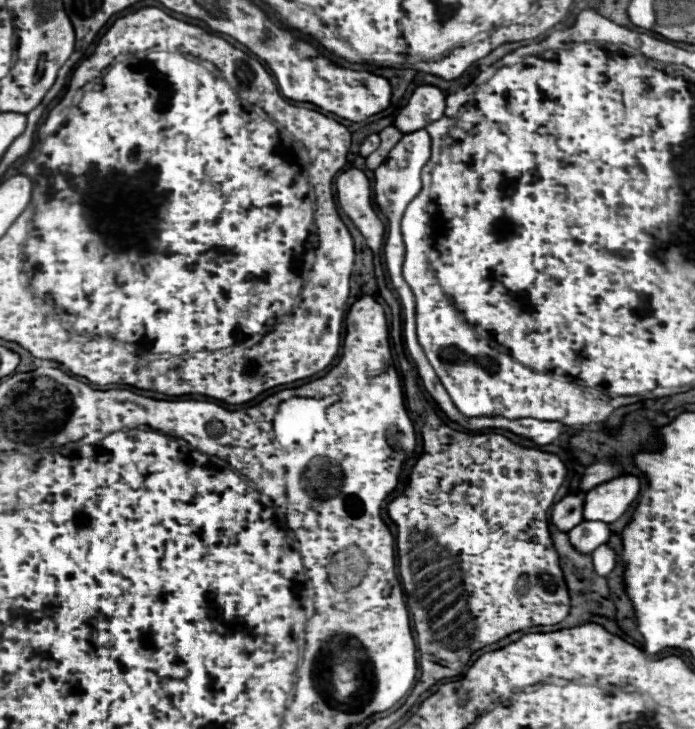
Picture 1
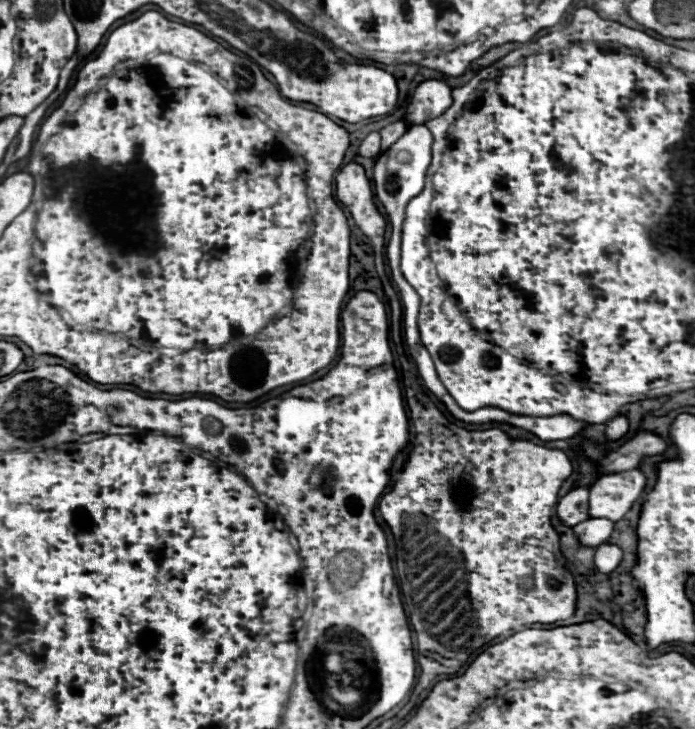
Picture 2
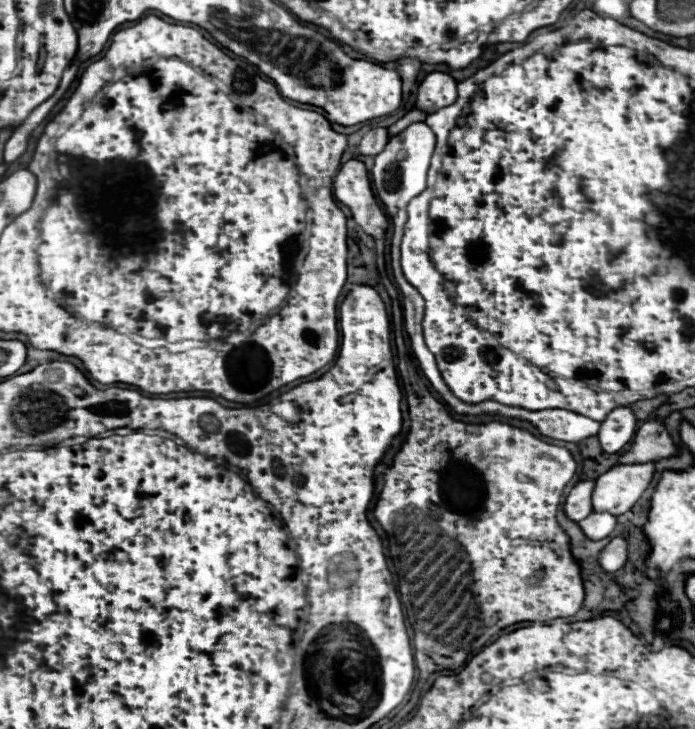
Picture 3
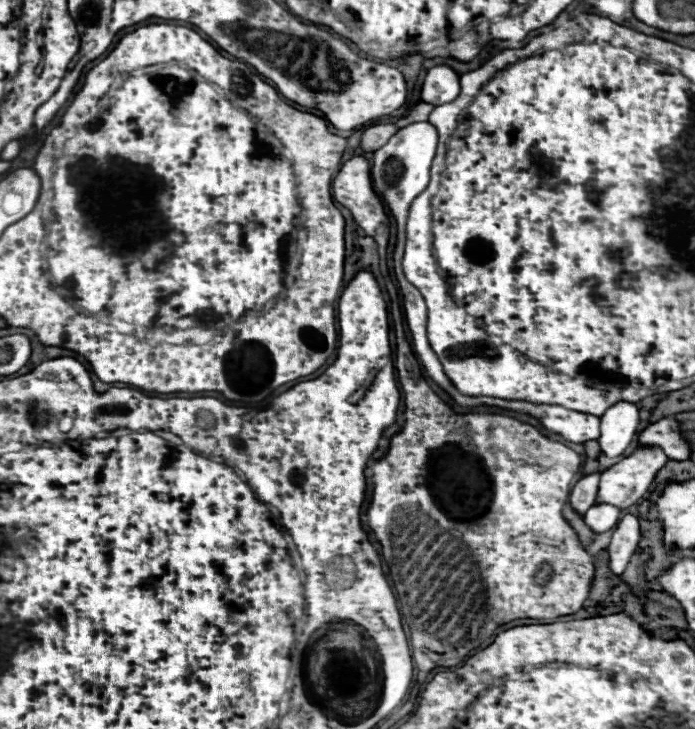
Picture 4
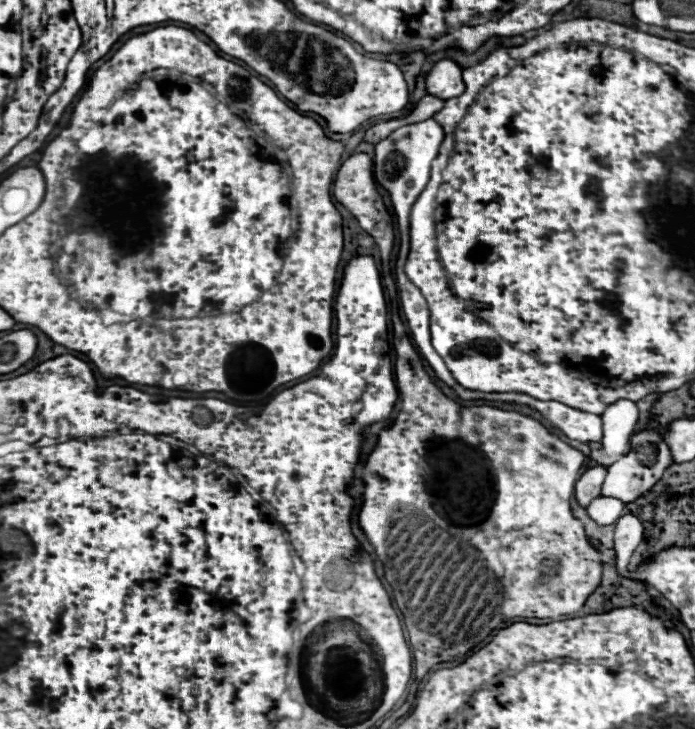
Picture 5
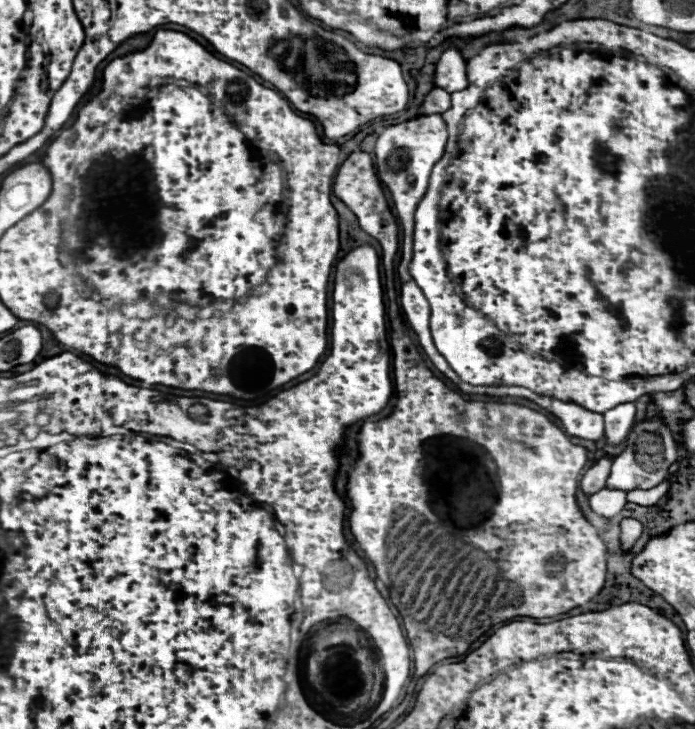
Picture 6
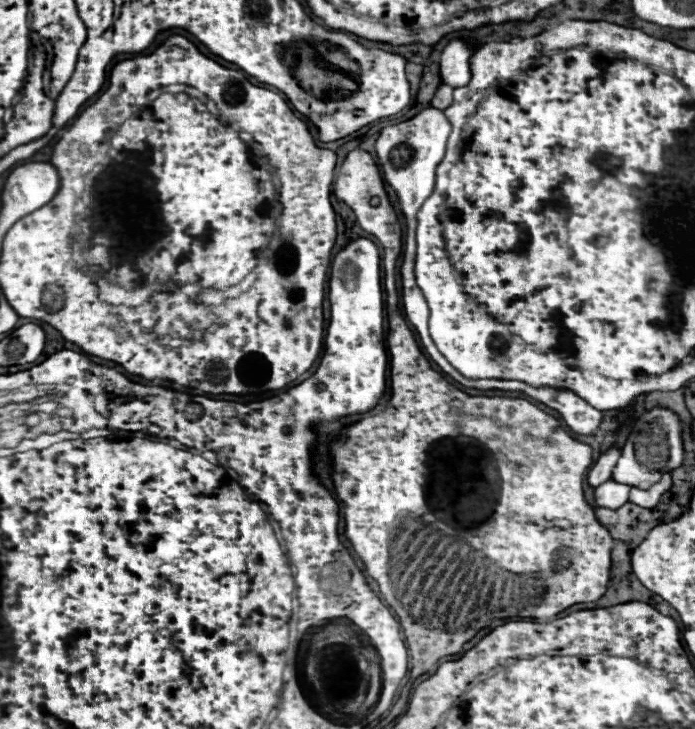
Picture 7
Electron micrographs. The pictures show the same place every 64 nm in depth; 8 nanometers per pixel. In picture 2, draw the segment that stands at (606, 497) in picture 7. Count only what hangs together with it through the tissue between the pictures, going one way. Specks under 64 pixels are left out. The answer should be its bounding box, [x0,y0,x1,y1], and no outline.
[574,518,614,546]

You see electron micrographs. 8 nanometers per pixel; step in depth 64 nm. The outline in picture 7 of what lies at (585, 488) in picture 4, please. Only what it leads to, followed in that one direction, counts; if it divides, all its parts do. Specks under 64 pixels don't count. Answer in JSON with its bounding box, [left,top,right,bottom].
[588,446,620,488]

